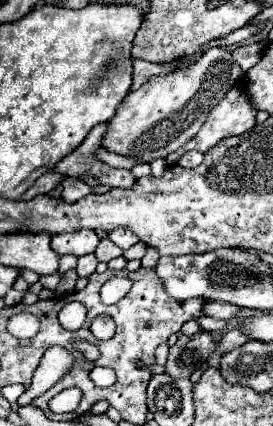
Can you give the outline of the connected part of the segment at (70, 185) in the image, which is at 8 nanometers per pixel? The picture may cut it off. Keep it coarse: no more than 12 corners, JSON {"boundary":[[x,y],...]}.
{"boundary":[[80,178],[62,180],[62,200],[78,202],[92,188]]}

